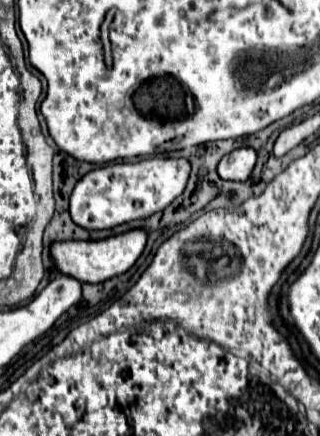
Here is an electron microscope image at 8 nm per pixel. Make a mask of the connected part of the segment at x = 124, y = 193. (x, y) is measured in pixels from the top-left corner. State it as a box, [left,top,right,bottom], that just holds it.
[71,157,191,229]

